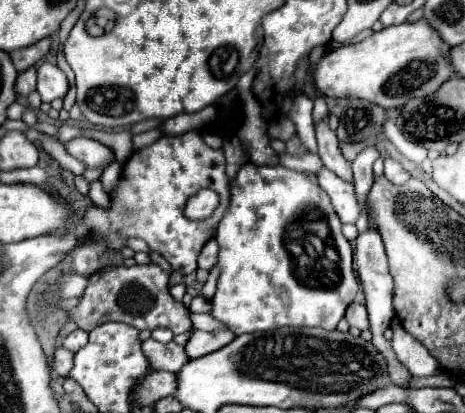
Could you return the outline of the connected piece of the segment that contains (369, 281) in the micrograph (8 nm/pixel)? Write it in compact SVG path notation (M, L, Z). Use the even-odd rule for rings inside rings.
M368 222L368 228L356 238L356 272L358 272L358 280L362 284L364 296L366 296L366 308L368 308L368 318L370 318L370 330L374 334L372 344L388 358L388 372L390 378L396 386L404 386L410 380L410 372L396 360L390 342L384 340L384 330L390 326L390 320L394 318L394 308L392 308L392 296L394 296L394 284L392 284L392 276L388 272L388 262L386 262L386 252L380 240L380 232L376 228L374 222ZM400 376L400 378L398 378Z

